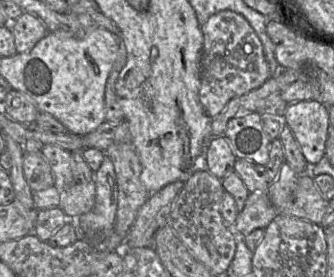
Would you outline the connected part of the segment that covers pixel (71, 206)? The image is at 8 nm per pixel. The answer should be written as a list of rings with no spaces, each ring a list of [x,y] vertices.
[[[94,182],[80,183],[60,191],[59,208],[67,215],[80,216],[91,211],[96,202]]]

